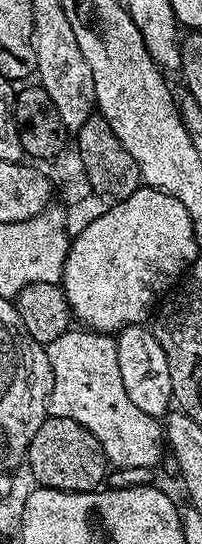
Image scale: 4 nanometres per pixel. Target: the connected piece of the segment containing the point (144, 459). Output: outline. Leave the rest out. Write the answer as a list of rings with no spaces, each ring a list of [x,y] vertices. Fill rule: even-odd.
[[[70,327],[59,339],[47,346],[45,354],[51,363],[53,386],[49,392],[50,417],[75,419],[103,447],[106,462],[114,469],[154,468],[161,461],[163,425],[158,418],[144,414],[127,397],[119,375],[117,342],[110,334]]]

